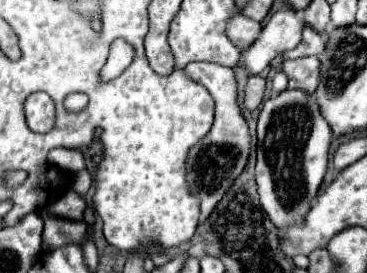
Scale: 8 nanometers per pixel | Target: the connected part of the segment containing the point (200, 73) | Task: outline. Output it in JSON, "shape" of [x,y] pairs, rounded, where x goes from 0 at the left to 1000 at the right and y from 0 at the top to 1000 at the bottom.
{"shape":[[[515,227],[504,264],[531,300],[553,308],[586,366],[586,454],[575,484],[515,549],[510,586],[510,667],[520,681],[520,703],[548,733],[548,806],[559,806],[673,601],[678,469],[646,381],[646,300],[629,249],[580,227]]]}

